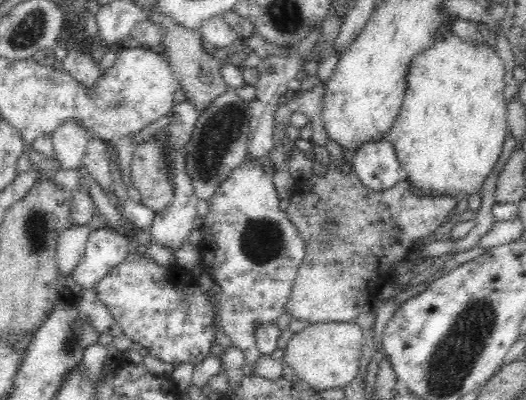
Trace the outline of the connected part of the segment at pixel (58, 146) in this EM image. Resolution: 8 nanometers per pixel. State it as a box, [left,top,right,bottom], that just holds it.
[51,120,90,170]

